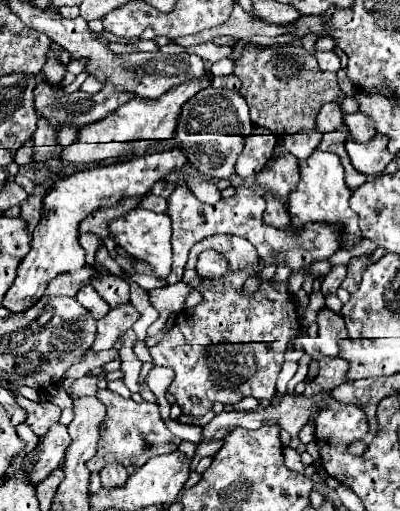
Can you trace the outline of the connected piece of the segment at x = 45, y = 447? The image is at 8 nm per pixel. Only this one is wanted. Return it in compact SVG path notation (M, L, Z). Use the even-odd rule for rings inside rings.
M55 423L51 427L51 431L47 433L47 437L43 437L41 447L31 453L31 471L27 473L27 477L31 479L31 483L39 485L39 481L43 481L53 469L59 469L63 465L63 455L69 443L69 433L65 425Z

